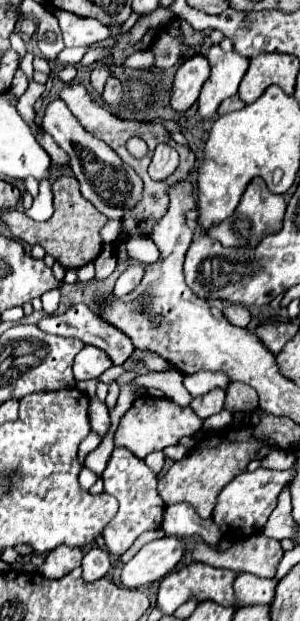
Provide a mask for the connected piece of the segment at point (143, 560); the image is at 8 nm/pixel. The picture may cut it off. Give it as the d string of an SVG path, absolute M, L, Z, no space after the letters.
M163 536L145 544L121 572L121 584L125 588L139 588L151 584L169 574L183 556L183 542L175 536Z

